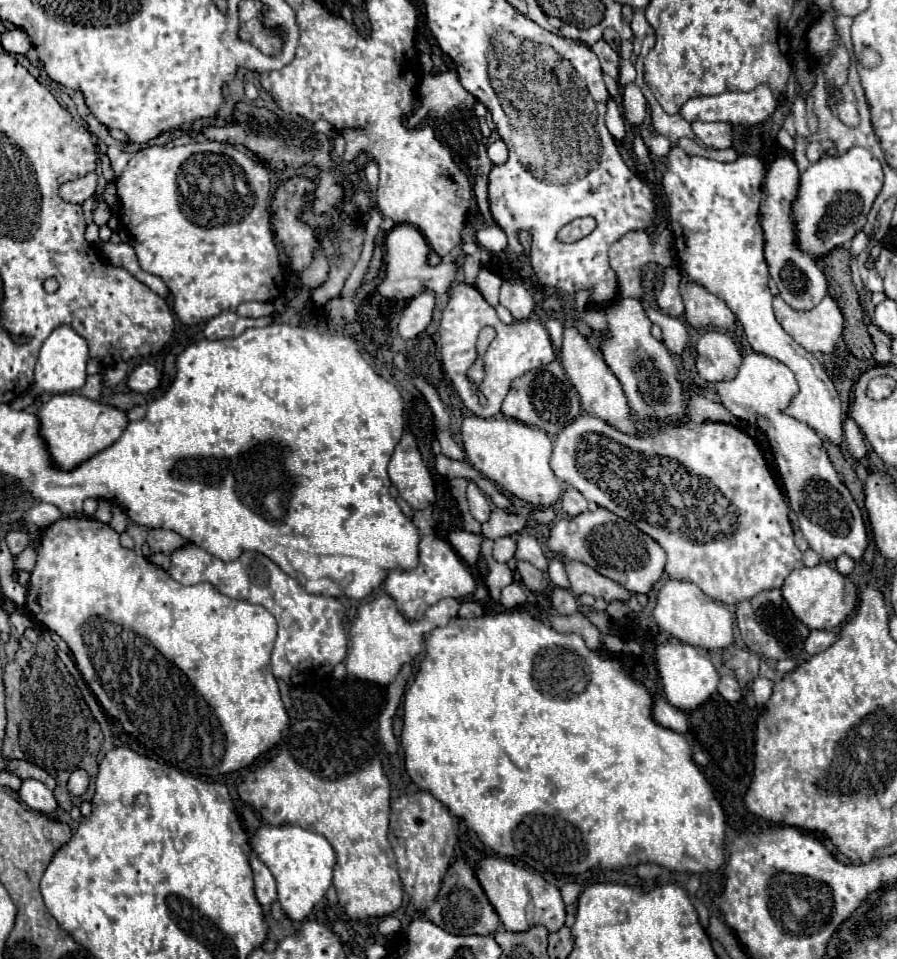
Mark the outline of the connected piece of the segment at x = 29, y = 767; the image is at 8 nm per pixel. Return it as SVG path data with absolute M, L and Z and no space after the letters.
M9 760L7 770L13 772L13 774L17 774L21 780L25 780L25 778L35 778L35 780L43 782L49 790L55 788L55 780L53 780L45 770L41 770L39 766L31 764L31 762L27 762L27 760Z

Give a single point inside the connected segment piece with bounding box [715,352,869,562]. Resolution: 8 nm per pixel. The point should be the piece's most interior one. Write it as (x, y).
(831, 522)

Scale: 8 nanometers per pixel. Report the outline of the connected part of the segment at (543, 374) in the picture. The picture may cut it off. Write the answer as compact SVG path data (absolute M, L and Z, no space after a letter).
M553 360L551 364L537 368L535 372L527 372L515 378L515 382L511 382L509 394L505 396L501 404L501 412L509 418L537 426L545 430L547 434L557 434L559 430L563 430L563 426L575 420L575 416L581 412L581 404L579 404L579 396L571 380L567 378L561 362Z

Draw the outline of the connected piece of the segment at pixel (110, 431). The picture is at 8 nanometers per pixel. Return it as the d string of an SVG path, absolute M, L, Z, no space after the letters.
M77 394L51 396L51 400L37 410L37 418L39 418L39 436L43 438L49 450L51 462L65 472L75 470L75 466L83 464L87 458L111 446L127 426L127 416L121 410L95 400L87 400Z

